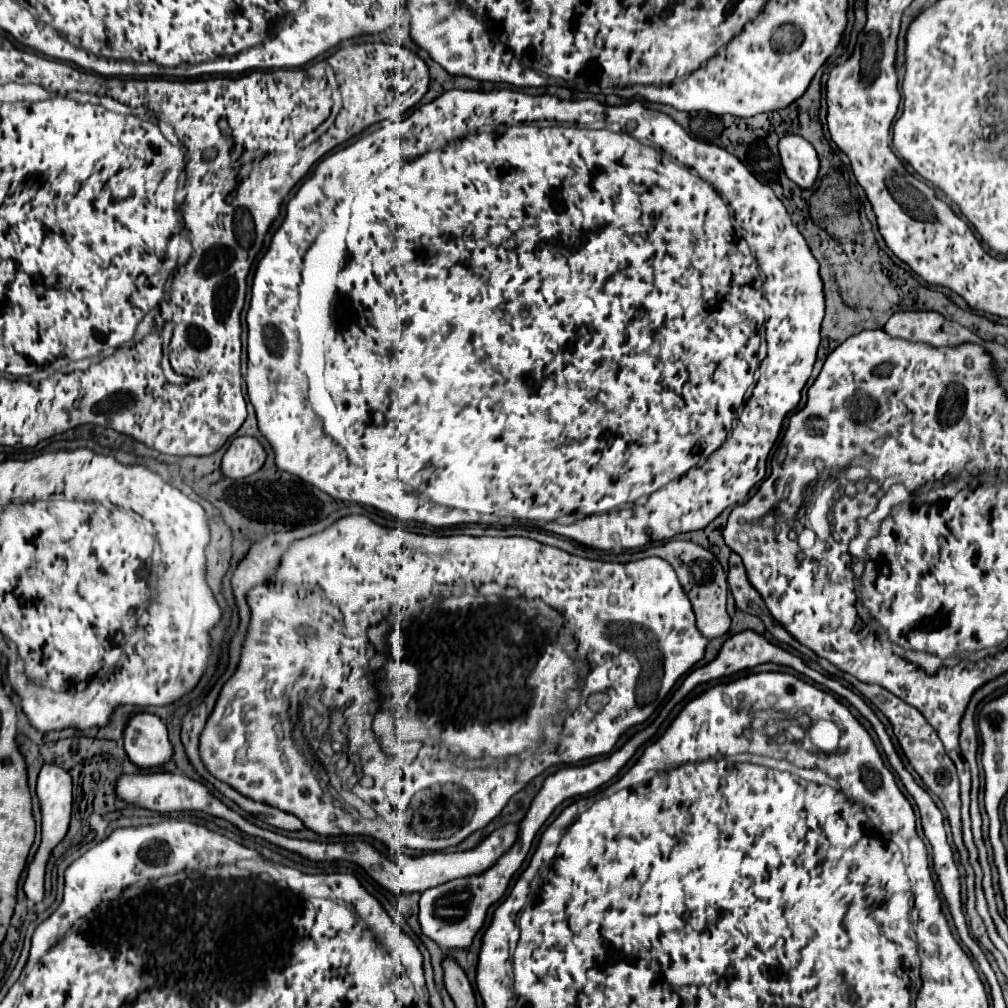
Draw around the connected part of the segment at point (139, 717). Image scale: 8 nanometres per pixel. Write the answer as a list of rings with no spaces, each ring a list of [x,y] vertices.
[[[135,714],[125,728],[125,752],[139,768],[159,768],[173,760],[167,726],[155,714]]]

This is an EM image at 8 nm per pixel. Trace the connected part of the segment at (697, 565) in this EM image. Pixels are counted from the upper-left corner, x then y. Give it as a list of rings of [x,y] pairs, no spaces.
[[[671,540],[671,542],[665,542],[661,546],[649,546],[645,550],[637,550],[637,560],[641,558],[647,558],[647,556],[659,556],[663,560],[667,560],[677,578],[679,578],[679,584],[683,586],[687,598],[691,600],[691,606],[693,606],[693,612],[697,616],[697,628],[699,632],[705,636],[705,638],[717,638],[717,636],[723,636],[727,630],[729,630],[729,624],[731,624],[731,618],[725,610],[725,594],[727,594],[727,574],[725,570],[721,568],[719,560],[705,548],[693,544],[693,542],[683,542],[683,540]]]

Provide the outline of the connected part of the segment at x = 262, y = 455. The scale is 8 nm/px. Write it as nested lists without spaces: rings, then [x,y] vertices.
[[[237,436],[223,456],[221,470],[229,478],[247,478],[265,464],[267,452],[253,436]]]

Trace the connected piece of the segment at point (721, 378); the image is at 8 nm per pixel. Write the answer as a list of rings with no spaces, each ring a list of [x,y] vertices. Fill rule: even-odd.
[[[501,88],[501,90],[491,90],[491,92],[477,92],[477,90],[447,90],[447,92],[443,92],[443,94],[441,94],[441,96],[439,96],[439,98],[435,98],[435,100],[433,100],[433,102],[429,102],[429,104],[423,104],[423,106],[419,106],[419,108],[417,108],[417,110],[413,110],[413,114],[411,114],[411,116],[407,116],[407,118],[405,118],[405,120],[399,120],[399,122],[389,122],[389,120],[385,120],[385,122],[381,122],[381,124],[379,124],[379,126],[377,126],[377,128],[375,128],[375,130],[373,130],[373,132],[369,132],[369,134],[365,134],[365,136],[363,136],[363,138],[359,138],[359,140],[357,140],[357,142],[353,142],[353,144],[349,144],[349,146],[347,146],[347,148],[343,148],[343,150],[337,150],[337,152],[335,152],[335,154],[331,154],[331,156],[327,156],[327,158],[325,158],[325,160],[323,160],[323,162],[321,162],[321,164],[319,164],[319,166],[317,166],[317,168],[315,168],[315,172],[313,172],[313,174],[311,174],[311,176],[309,176],[309,178],[307,178],[307,182],[303,182],[303,186],[301,186],[301,188],[299,188],[299,190],[297,190],[297,194],[295,194],[295,196],[293,196],[293,198],[291,198],[291,200],[289,200],[289,202],[287,202],[287,214],[285,214],[285,220],[283,220],[283,224],[281,224],[281,226],[279,226],[279,230],[277,230],[277,232],[275,232],[275,234],[273,234],[273,238],[271,238],[271,244],[269,244],[269,250],[267,250],[267,252],[265,252],[265,256],[263,256],[263,258],[261,258],[261,260],[259,260],[259,264],[257,264],[257,268],[255,268],[255,276],[253,276],[253,286],[251,286],[251,308],[249,308],[249,310],[247,310],[247,326],[249,326],[249,332],[247,332],[247,344],[249,344],[249,346],[247,346],[247,352],[249,352],[249,360],[247,360],[247,394],[249,394],[249,400],[251,400],[251,404],[253,404],[253,408],[255,408],[255,412],[257,412],[257,420],[259,420],[259,430],[261,430],[261,434],[263,434],[263,436],[265,436],[265,438],[267,438],[267,442],[269,442],[269,444],[271,444],[271,448],[273,448],[273,450],[275,450],[275,464],[277,464],[277,468],[279,468],[279,470],[283,470],[283,472],[289,472],[289,474],[293,474],[293,476],[299,476],[299,478],[301,478],[301,480],[305,480],[305,482],[309,482],[309,484],[313,484],[313,486],[317,486],[317,488],[319,488],[319,490],[323,490],[323,492],[327,492],[327,494],[329,494],[329,496],[333,496],[333,498],[339,498],[339,500],[347,500],[347,502],[357,502],[357,504],[363,504],[363,506],[373,506],[373,508],[377,508],[377,510],[378,510],[378,511],[381,511],[381,512],[385,512],[385,513],[387,513],[387,514],[389,514],[389,515],[391,515],[391,516],[392,516],[392,517],[393,517],[393,518],[395,518],[395,519],[396,519],[396,520],[398,520],[398,521],[400,521],[400,522],[402,522],[402,523],[403,523],[403,524],[405,524],[405,525],[406,525],[406,526],[412,526],[412,525],[415,525],[415,524],[419,524],[419,523],[421,523],[421,524],[427,524],[427,525],[428,525],[428,524],[429,524],[429,526],[434,526],[434,527],[439,527],[439,528],[443,528],[443,527],[454,527],[454,526],[460,526],[460,525],[469,525],[469,524],[480,524],[480,525],[482,525],[482,526],[485,526],[485,527],[486,527],[486,526],[495,526],[495,525],[496,525],[496,526],[498,526],[498,527],[502,527],[502,526],[503,526],[503,527],[507,527],[507,526],[511,526],[511,525],[512,525],[512,526],[521,526],[521,525],[522,525],[522,524],[523,524],[523,525],[527,525],[527,524],[528,524],[528,526],[531,526],[531,527],[532,527],[532,528],[533,528],[533,527],[534,527],[534,528],[535,528],[535,529],[540,529],[540,530],[547,530],[547,531],[548,531],[548,530],[549,530],[549,532],[553,532],[553,534],[559,534],[559,536],[563,536],[563,538],[569,538],[569,540],[575,540],[575,542],[579,542],[579,544],[583,544],[583,546],[589,546],[589,548],[599,548],[599,550],[631,550],[631,548],[643,548],[643,546],[645,546],[645,544],[649,544],[649,542],[661,542],[661,540],[667,540],[667,538],[671,538],[671,536],[675,536],[675,534],[679,534],[679,532],[693,532],[693,530],[701,530],[701,528],[705,528],[705,526],[707,526],[707,524],[709,524],[709,522],[711,522],[711,520],[715,520],[715,518],[717,518],[717,516],[719,516],[719,514],[721,514],[721,512],[723,512],[723,510],[725,510],[725,508],[727,508],[727,506],[731,506],[731,504],[741,504],[741,502],[745,502],[745,498],[747,498],[747,494],[749,494],[749,490],[751,490],[751,488],[753,488],[753,486],[755,486],[755,484],[757,484],[757,482],[759,482],[759,480],[761,480],[761,478],[763,478],[763,476],[765,476],[765,462],[767,462],[767,456],[769,456],[769,452],[771,452],[771,448],[773,448],[773,444],[775,444],[775,440],[777,440],[777,436],[779,436],[779,430],[781,430],[781,424],[783,424],[783,420],[785,420],[785,416],[787,416],[787,414],[789,414],[789,412],[793,412],[793,410],[795,410],[795,408],[797,408],[797,404],[799,404],[799,398],[801,398],[801,390],[803,390],[803,386],[805,386],[805,384],[807,384],[807,380],[809,380],[809,376],[811,376],[811,368],[813,368],[813,362],[815,362],[815,358],[817,358],[817,348],[819,348],[819,328],[821,328],[821,320],[823,320],[823,310],[825,310],[825,304],[823,304],[823,282],[821,282],[821,278],[819,278],[819,264],[817,264],[817,260],[815,260],[815,258],[813,258],[813,254],[811,254],[811,250],[809,250],[809,246],[807,246],[807,242],[805,242],[805,238],[803,238],[803,236],[801,236],[801,232],[799,232],[799,230],[797,230],[797,228],[795,228],[795,226],[793,226],[793,222],[791,222],[791,218],[789,218],[789,214],[787,214],[787,210],[785,210],[785,206],[783,206],[783,202],[781,202],[781,200],[779,200],[779,198],[777,198],[777,196],[775,196],[775,194],[773,194],[773,190],[771,190],[771,188],[769,188],[769,186],[767,186],[767,184],[761,184],[761,182],[759,182],[759,180],[757,180],[757,178],[755,178],[755,176],[753,176],[753,174],[751,174],[751,172],[749,172],[749,170],[747,170],[747,168],[745,168],[745,166],[743,166],[743,164],[741,164],[741,162],[739,162],[739,158],[735,158],[735,156],[733,156],[733,154],[731,154],[731,152],[727,152],[727,150],[725,150],[725,148],[719,148],[719,146],[715,146],[715,144],[707,144],[707,142],[701,142],[701,140],[695,140],[695,138],[691,138],[691,136],[689,136],[689,134],[687,134],[687,132],[685,132],[685,130],[683,130],[683,128],[681,128],[681,126],[679,126],[679,124],[677,124],[677,122],[675,122],[675,120],[673,120],[673,118],[671,118],[671,116],[667,116],[667,114],[663,114],[663,112],[657,112],[657,110],[651,110],[651,108],[645,108],[645,106],[643,106],[643,104],[641,104],[641,102],[639,102],[639,100],[633,100],[633,102],[629,102],[629,104],[619,104],[619,105],[617,105],[617,106],[610,106],[610,105],[606,105],[606,104],[604,104],[604,103],[600,103],[600,102],[598,102],[598,101],[597,101],[597,100],[595,100],[595,99],[592,99],[592,98],[588,98],[588,99],[581,99],[581,100],[578,100],[578,99],[576,99],[576,100],[559,100],[559,98],[555,98],[555,96],[549,96],[549,94],[543,94],[543,96],[527,96],[527,94],[523,94],[523,92],[513,92],[513,90],[509,90],[509,88]],[[539,120],[549,120],[549,122],[555,122],[555,124],[551,124],[551,126],[537,126],[537,124],[533,124],[533,122],[539,122]],[[347,192],[351,192],[351,250],[347,250],[347,258],[345,258],[345,266],[343,266],[343,268],[341,268],[341,272],[339,272],[339,276],[337,276],[337,292],[339,292],[339,294],[337,294],[337,302],[335,302],[335,308],[337,308],[337,310],[339,310],[339,318],[337,318],[337,320],[335,320],[335,338],[333,338],[333,340],[331,340],[331,368],[317,368],[317,370],[315,370],[315,374],[311,374],[311,380],[309,380],[309,382],[305,382],[305,380],[301,380],[301,372],[303,372],[303,370],[301,370],[301,368],[299,368],[299,350],[297,350],[297,328],[295,328],[295,314],[297,314],[297,282],[299,282],[299,276],[301,276],[301,262],[303,262],[303,252],[305,252],[305,250],[307,250],[307,248],[309,248],[309,246],[311,246],[311,240],[315,240],[315,236],[317,236],[317,234],[311,234],[311,230],[317,230],[317,226],[319,226],[319,224],[321,224],[321,212],[319,212],[319,210],[321,210],[321,204],[323,204],[323,202],[327,202],[327,196],[339,196],[339,198],[341,198],[341,196],[345,196],[345,194],[347,194]],[[727,204],[729,204],[729,206],[731,206],[731,208],[733,208],[733,218],[735,218],[735,226],[737,226],[737,228],[741,228],[741,234],[743,234],[743,236],[741,236],[741,234],[739,234],[739,230],[737,230],[737,228],[735,228],[735,226],[733,226],[733,222],[731,222],[731,212],[729,212],[729,206],[727,206]],[[757,264],[759,264],[759,270],[761,270],[761,274],[763,274],[763,276],[765,276],[765,278],[763,278],[763,294],[765,294],[765,298],[767,298],[767,300],[769,300],[769,304],[771,304],[771,318],[769,318],[769,320],[767,320],[767,324],[765,324],[765,328],[767,328],[767,330],[765,330],[765,334],[767,334],[767,358],[765,358],[765,360],[763,360],[763,362],[760,362],[760,367],[759,367],[759,370],[760,370],[760,372],[761,372],[761,378],[759,378],[759,382],[757,382],[757,384],[755,384],[755,388],[753,388],[753,394],[751,394],[751,398],[749,398],[749,400],[747,400],[747,402],[745,402],[745,406],[743,406],[743,412],[741,412],[741,416],[739,416],[739,418],[737,418],[737,426],[735,426],[735,428],[733,428],[733,432],[731,432],[731,436],[729,436],[729,438],[727,438],[727,430],[731,430],[731,422],[733,422],[733,418],[735,418],[735,410],[737,410],[737,408],[739,408],[739,406],[741,406],[741,402],[743,402],[743,394],[745,394],[745,392],[747,392],[747,388],[749,388],[749,386],[751,386],[751,382],[753,382],[753,372],[755,372],[755,368],[757,368],[757,366],[759,366],[759,360],[757,360],[757,352],[759,352],[759,344],[761,344],[761,338],[759,338],[759,332],[757,332],[757,326],[759,326],[759,324],[763,324],[763,322],[765,322],[765,314],[763,314],[763,294],[761,294],[761,276],[759,276],[759,270],[757,270]]]

